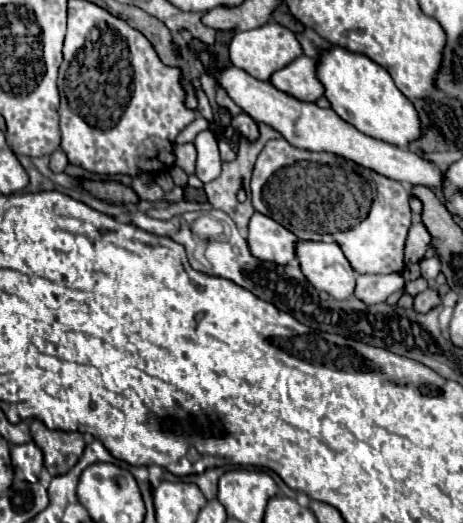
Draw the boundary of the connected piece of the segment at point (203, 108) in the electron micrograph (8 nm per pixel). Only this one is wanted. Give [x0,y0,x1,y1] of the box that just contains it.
[194,78,214,118]

